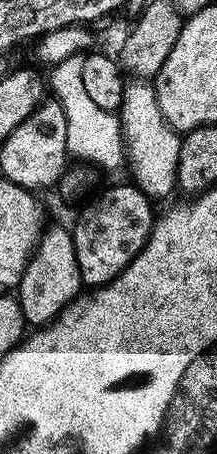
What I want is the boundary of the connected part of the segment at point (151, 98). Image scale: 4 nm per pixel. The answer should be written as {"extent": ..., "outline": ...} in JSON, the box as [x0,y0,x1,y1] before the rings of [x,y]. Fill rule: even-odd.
{"extent":[119,87,182,196],"outline":[[[126,87],[119,109],[123,152],[127,157],[127,168],[133,171],[132,183],[144,196],[165,196],[177,186],[177,163],[182,137],[167,123],[159,110],[156,87]]]}

